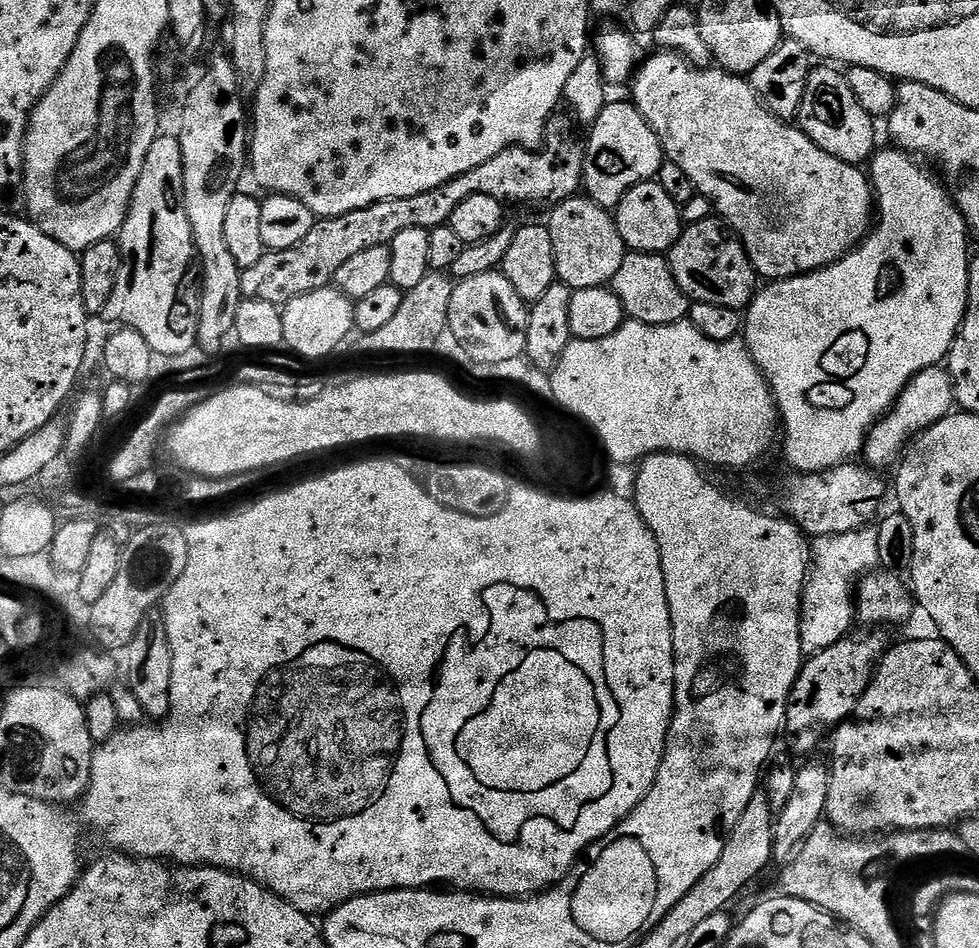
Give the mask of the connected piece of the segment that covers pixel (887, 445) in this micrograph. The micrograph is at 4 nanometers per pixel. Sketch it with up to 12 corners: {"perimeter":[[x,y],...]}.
{"perimeter":[[937,366],[919,372],[873,424],[867,463],[895,465],[909,441],[953,408]]}

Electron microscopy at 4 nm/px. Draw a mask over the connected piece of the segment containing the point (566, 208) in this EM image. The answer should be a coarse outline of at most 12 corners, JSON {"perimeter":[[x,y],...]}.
{"perimeter":[[584,194],[547,217],[559,283],[611,285],[626,255],[613,213]]}

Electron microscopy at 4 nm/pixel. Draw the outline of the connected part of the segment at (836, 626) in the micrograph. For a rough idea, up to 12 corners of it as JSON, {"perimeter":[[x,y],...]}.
{"perimeter":[[877,531],[815,537],[800,648],[834,645],[855,582],[881,565]]}

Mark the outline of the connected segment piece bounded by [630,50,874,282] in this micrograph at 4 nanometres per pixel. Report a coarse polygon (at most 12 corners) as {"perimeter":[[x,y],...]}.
{"perimeter":[[660,50],[631,103],[757,277],[864,239],[857,165]]}

